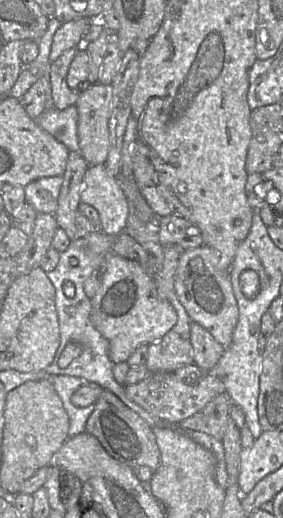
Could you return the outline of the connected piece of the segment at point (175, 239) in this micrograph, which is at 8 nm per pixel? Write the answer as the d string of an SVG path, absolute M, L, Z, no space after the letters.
M178 213L158 217L156 224L163 246L177 244L183 249L204 246L200 228Z

